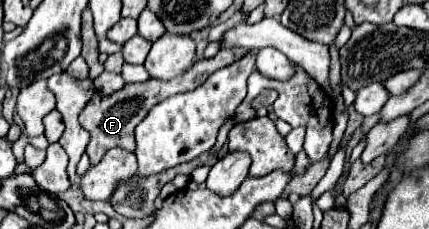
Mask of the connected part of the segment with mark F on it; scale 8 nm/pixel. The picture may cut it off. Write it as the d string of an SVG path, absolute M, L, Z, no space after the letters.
M224 49L218 51L216 57L212 59L200 59L196 61L196 65L186 71L182 77L174 77L170 81L158 81L158 79L150 79L146 83L134 83L134 85L126 85L122 91L116 91L114 95L104 95L104 93L96 93L94 101L90 101L90 105L86 105L86 109L82 111L82 127L90 131L92 139L90 145L86 149L86 153L90 155L90 163L96 165L104 153L112 147L122 147L126 151L134 151L134 127L146 117L146 113L158 103L164 101L166 97L172 97L176 93L184 93L184 91L192 91L198 85L202 85L214 71L218 71L222 65L232 65L234 61L242 59L248 51L246 49Z

